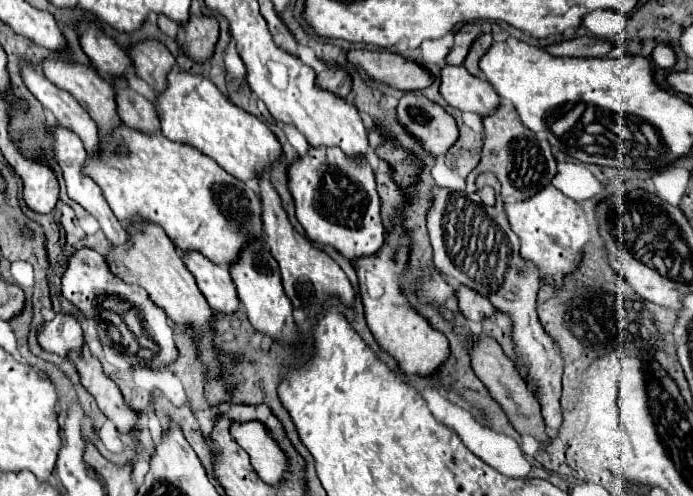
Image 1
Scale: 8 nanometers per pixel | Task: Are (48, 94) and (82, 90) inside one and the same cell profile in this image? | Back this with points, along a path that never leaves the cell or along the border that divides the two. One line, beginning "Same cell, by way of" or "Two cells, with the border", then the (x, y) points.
Two cells, with the border (42, 71), (47, 80), (50, 80), (57, 88), (63, 89), (75, 97), (75, 100), (85, 109), (85, 112), (95, 121), (102, 141)

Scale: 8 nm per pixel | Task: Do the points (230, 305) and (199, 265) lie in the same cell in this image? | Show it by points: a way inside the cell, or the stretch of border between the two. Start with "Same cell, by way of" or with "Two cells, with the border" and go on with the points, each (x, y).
Same cell, by way of (213, 285)

